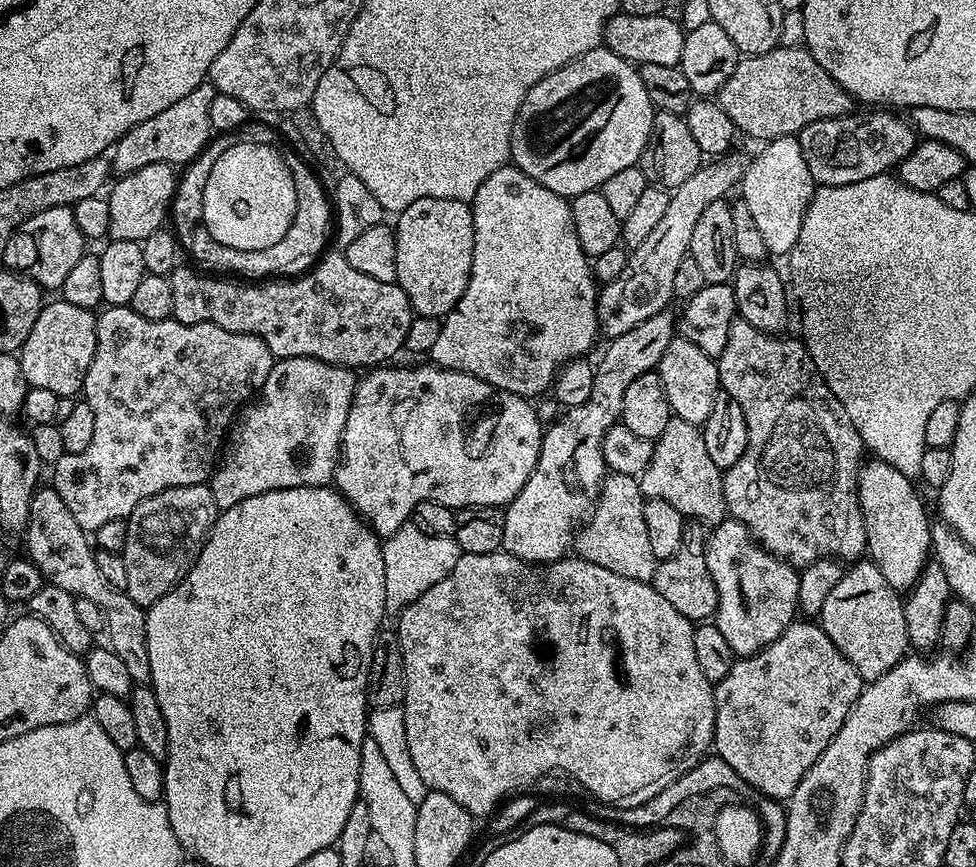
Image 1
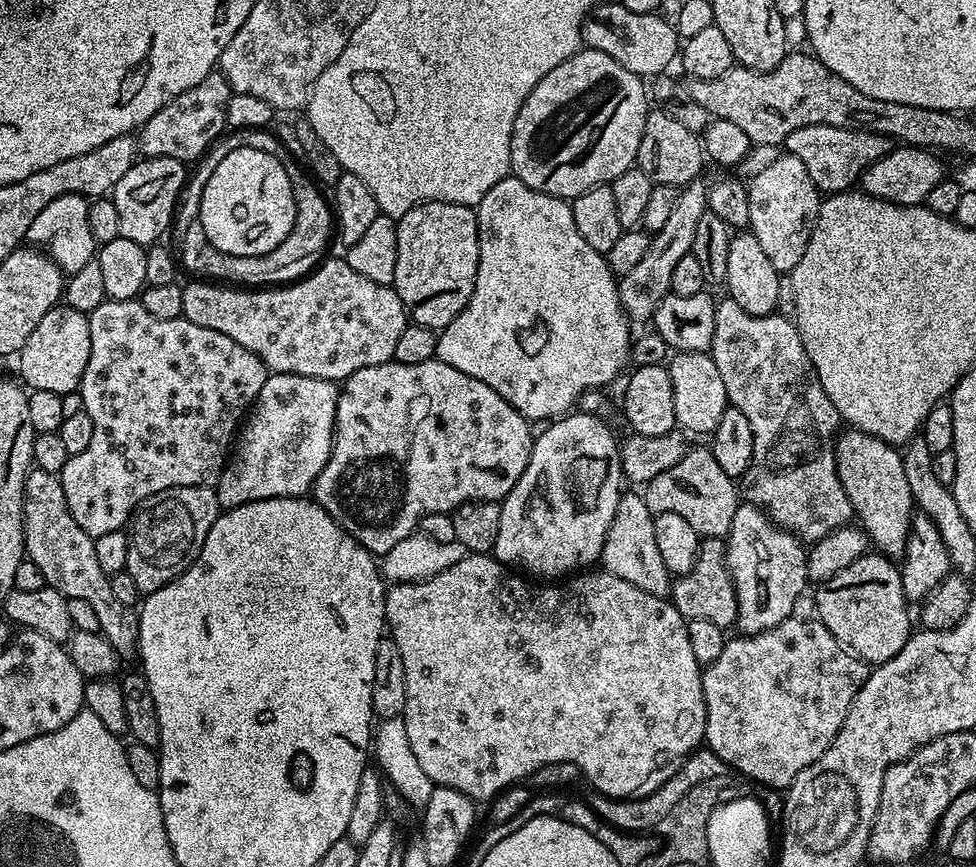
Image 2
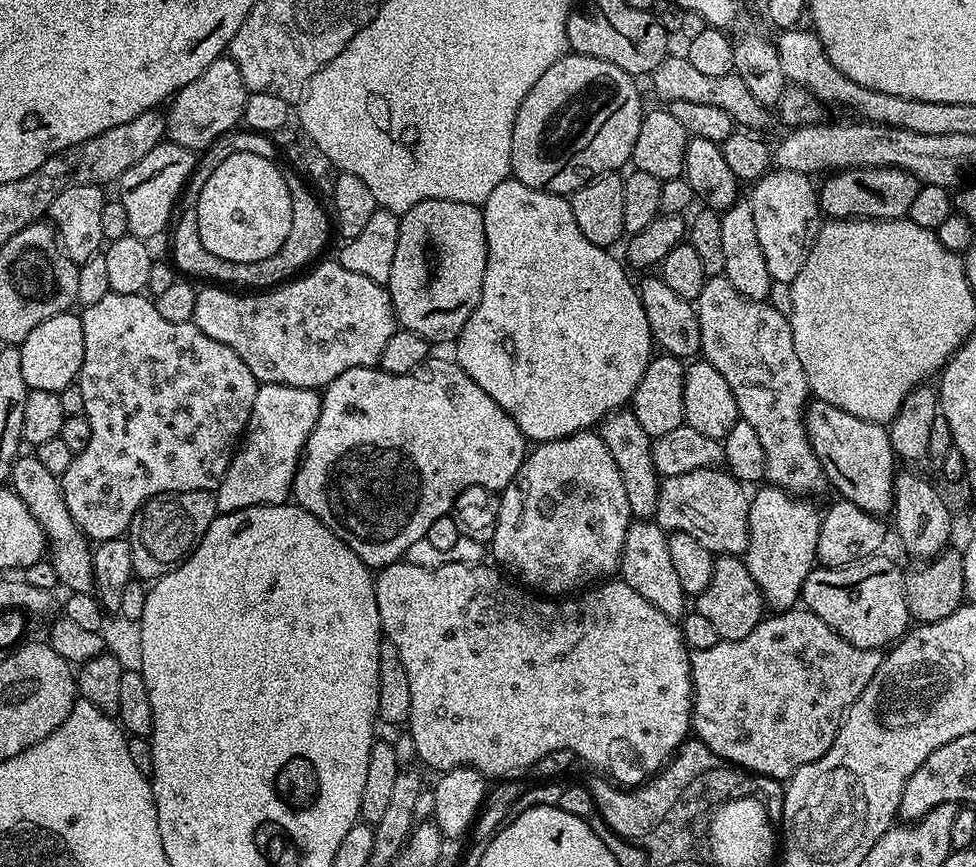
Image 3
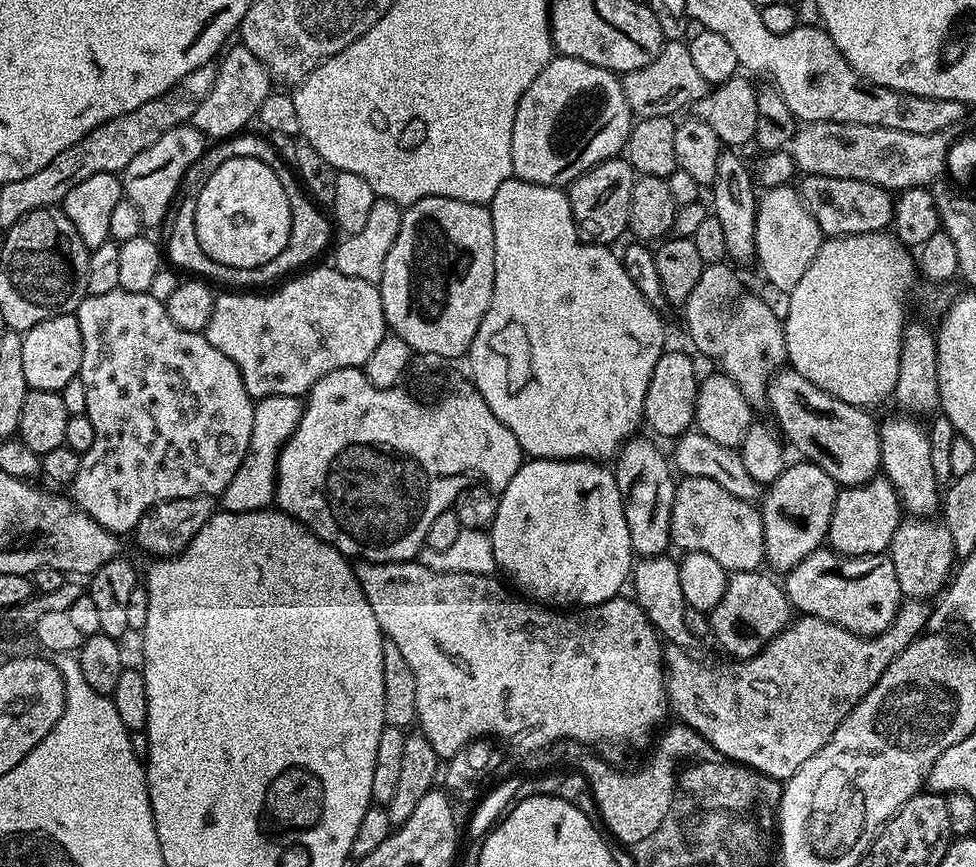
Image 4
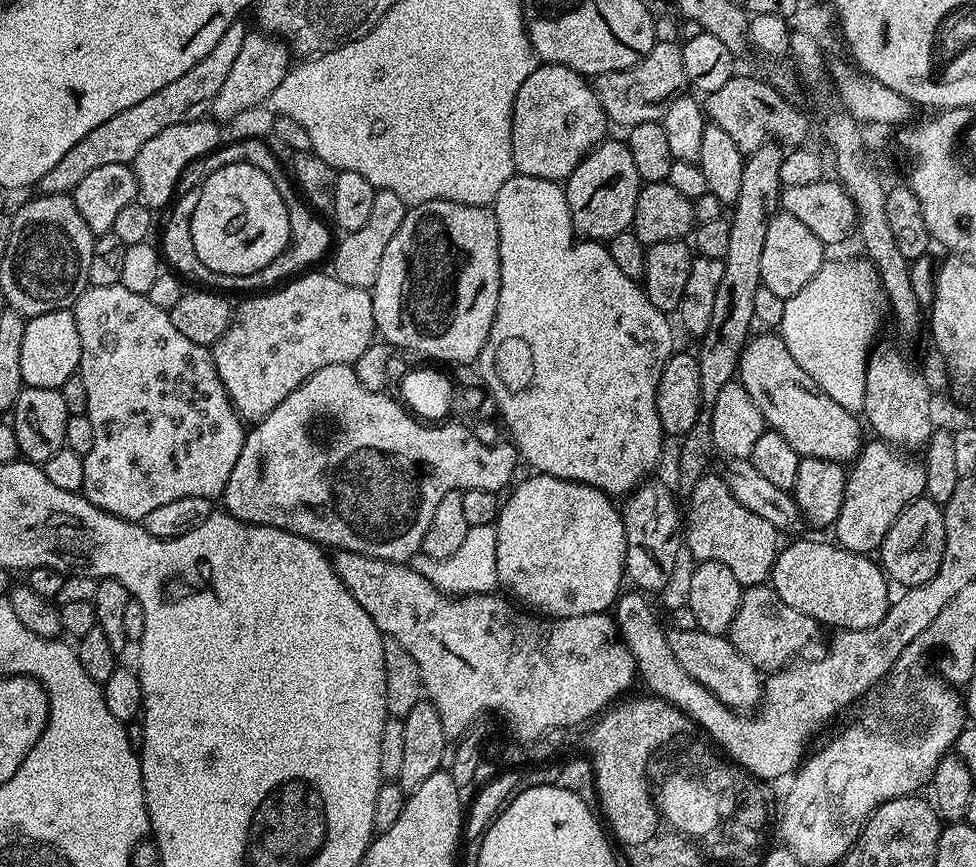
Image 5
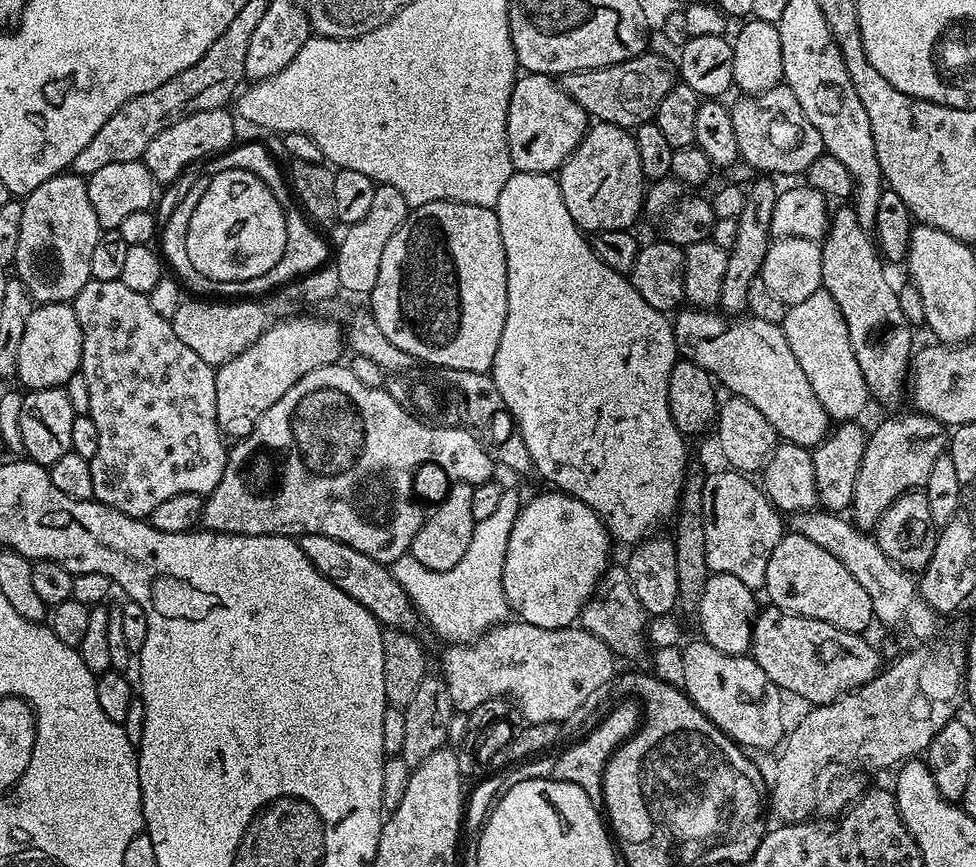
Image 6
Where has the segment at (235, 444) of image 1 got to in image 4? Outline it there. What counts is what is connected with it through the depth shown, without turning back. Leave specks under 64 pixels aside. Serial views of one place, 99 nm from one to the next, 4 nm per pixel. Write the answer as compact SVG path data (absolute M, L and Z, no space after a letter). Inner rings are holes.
M271 396L255 401L254 430L250 434L250 446L242 466L230 478L230 486L222 494L223 511L258 512L267 509L276 498L276 463L284 444L300 425L304 405L299 396Z

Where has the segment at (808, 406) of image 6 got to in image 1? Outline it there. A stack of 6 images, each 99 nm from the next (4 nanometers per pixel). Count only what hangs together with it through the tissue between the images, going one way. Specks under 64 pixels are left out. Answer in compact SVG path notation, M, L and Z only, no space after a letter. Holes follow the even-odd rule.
M875 458L861 463L856 479L856 493L866 526L867 559L882 570L882 578L901 594L914 586L932 550L932 524L912 480L911 475L901 474L894 466Z

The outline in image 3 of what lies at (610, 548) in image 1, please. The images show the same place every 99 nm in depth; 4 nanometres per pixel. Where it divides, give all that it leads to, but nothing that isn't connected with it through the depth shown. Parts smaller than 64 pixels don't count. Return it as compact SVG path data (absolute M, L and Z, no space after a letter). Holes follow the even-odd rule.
M636 520L629 524L618 572L624 583L634 586L634 590L638 590L638 594L642 594L650 606L658 606L658 610L667 616L683 617L686 611L686 593L682 590L682 581L678 579L678 573L670 559L668 536L657 524L648 520Z

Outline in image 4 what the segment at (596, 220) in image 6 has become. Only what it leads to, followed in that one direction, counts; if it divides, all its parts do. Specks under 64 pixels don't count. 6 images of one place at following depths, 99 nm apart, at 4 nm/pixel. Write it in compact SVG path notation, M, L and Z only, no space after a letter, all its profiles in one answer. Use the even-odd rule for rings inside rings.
M617 158L594 166L586 174L579 176L574 183L567 185L566 191L574 222L591 243L612 246L620 235L628 232L630 194L634 191L637 175L627 160Z

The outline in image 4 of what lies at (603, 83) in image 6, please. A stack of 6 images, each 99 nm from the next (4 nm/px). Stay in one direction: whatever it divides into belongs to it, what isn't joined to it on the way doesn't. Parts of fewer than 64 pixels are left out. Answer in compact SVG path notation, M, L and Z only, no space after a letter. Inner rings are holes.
M684 40L667 41L658 58L650 62L650 66L642 66L642 70L623 73L622 83L626 102L630 106L633 117L641 120L655 116L675 117L679 108L687 109L710 91L706 78L698 74L694 61L690 59L690 50Z

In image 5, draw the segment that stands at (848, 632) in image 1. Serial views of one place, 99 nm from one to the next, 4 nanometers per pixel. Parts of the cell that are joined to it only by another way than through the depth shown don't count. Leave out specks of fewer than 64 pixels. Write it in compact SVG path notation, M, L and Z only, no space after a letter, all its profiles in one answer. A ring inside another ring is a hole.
M796 540L793 544L786 545L785 548L783 545L776 554L776 561L770 573L770 586L776 591L778 598L782 598L782 602L786 602L786 606L794 606L794 610L802 610L802 614L814 618L817 625L824 626L824 624L829 624L832 630L866 630L870 626L878 626L878 622L882 622L882 618L888 612L888 605L890 603L890 595L888 596L890 581L883 567L871 555L851 552L840 547L835 542L823 544L820 540Z

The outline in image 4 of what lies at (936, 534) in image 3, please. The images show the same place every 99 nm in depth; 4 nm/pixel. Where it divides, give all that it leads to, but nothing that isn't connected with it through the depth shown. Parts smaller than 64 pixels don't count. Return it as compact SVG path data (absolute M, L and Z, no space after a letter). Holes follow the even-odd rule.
M899 415L880 424L880 467L898 494L901 509L909 517L935 517L942 508L942 484L936 479L930 459L928 429L911 415Z

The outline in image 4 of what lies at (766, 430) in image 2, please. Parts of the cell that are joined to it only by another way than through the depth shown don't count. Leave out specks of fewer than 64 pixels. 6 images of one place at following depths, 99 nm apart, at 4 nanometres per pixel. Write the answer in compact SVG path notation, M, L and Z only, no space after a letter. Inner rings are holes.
M725 262L723 264L705 264L702 270L702 278L698 278L698 283L694 285L694 291L690 294L690 298L686 298L686 302L682 305L682 312L684 312L684 324L688 327L688 336L692 339L692 344L704 356L709 356L710 359L716 360L715 367L723 372L725 376L729 376L735 384L742 390L742 398L746 398L746 402L752 405L753 409L760 410L764 408L768 398L768 383L777 372L785 367L788 359L788 351L786 350L786 338L783 334L777 335L776 340L772 340L772 331L777 331L778 321L774 314L770 312L769 307L760 300L759 295L752 294L747 296L746 293L740 292L740 280L736 277L737 269L731 263Z

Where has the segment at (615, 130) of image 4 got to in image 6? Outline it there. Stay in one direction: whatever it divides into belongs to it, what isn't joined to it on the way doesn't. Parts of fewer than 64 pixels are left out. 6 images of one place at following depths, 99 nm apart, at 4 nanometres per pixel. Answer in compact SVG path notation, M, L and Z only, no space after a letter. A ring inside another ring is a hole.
M537 72L521 75L510 94L506 134L512 166L518 172L555 173L588 133L590 117L551 76Z

